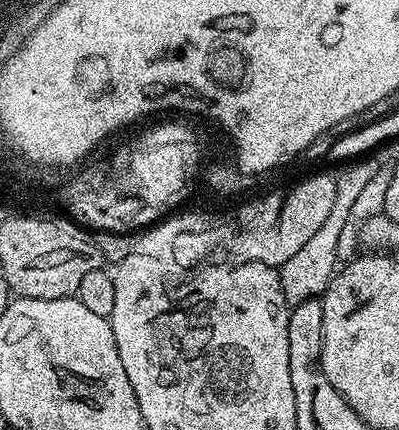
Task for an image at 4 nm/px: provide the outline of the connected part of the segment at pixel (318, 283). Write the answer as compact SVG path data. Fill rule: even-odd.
M369 157L364 160L354 161L345 167L347 168L342 174L338 173L336 175L335 204L332 206L327 220L323 220L322 226L313 233L311 240L307 240L307 244L303 244L303 248L299 248L299 252L295 252L295 256L291 256L291 260L287 260L279 267L285 299L290 304L296 304L314 296L324 295L329 282L339 269L337 249L341 246L341 237L345 234L345 225L349 222L349 213L356 208L361 193L369 185L371 187L374 185L377 162L371 161Z

